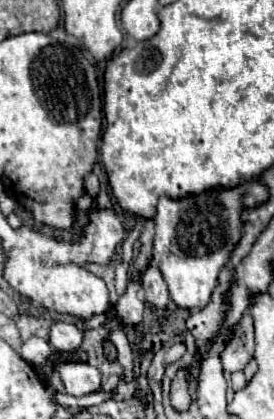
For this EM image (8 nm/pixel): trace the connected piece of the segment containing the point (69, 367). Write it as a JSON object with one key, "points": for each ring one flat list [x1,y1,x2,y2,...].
{"points":[[59,363,51,375,51,385,59,393,83,397,101,389,101,373,87,363]]}

